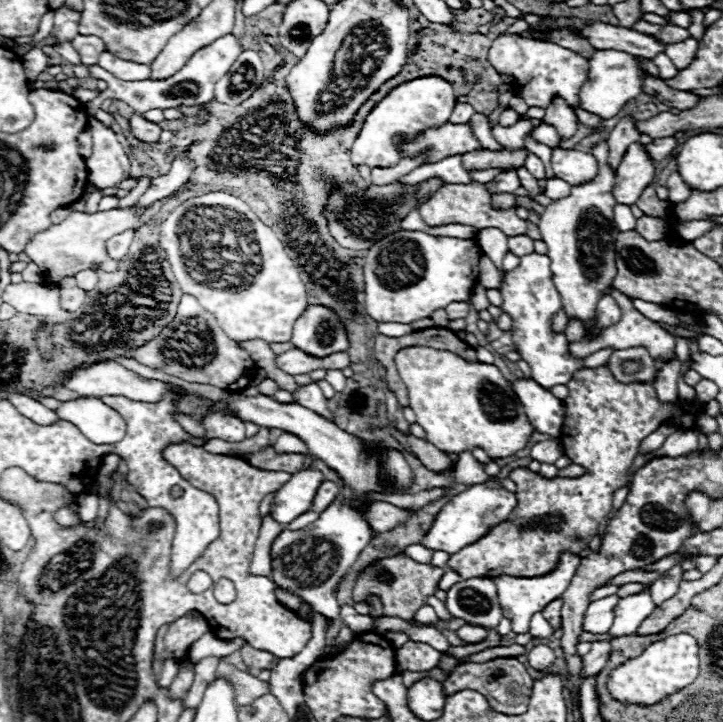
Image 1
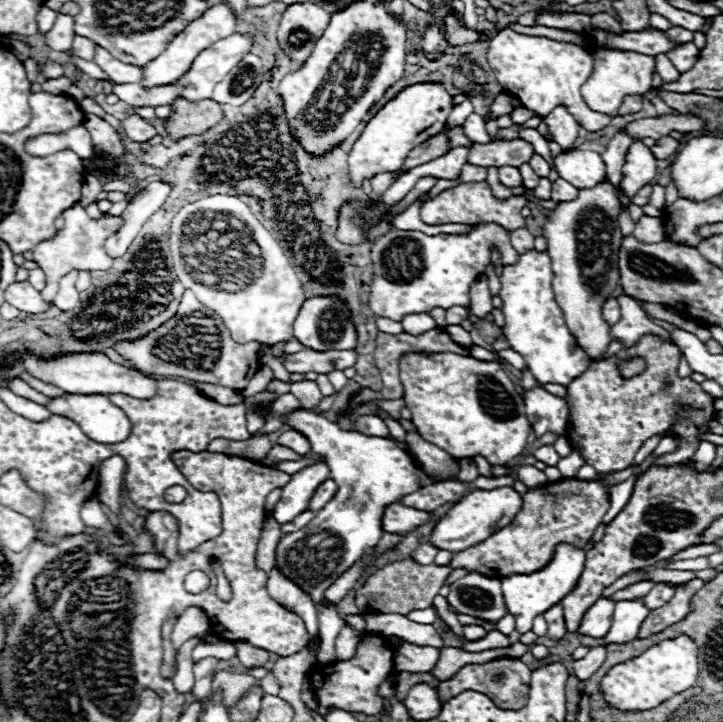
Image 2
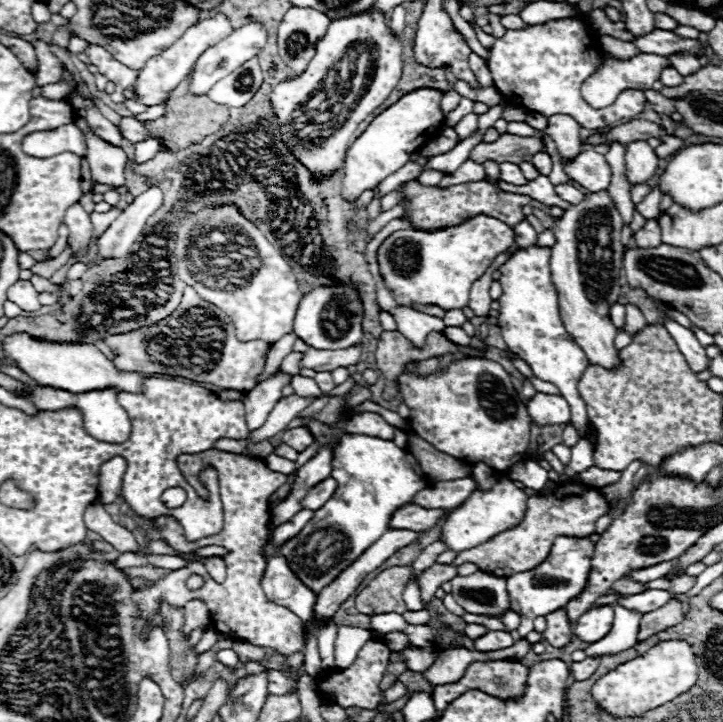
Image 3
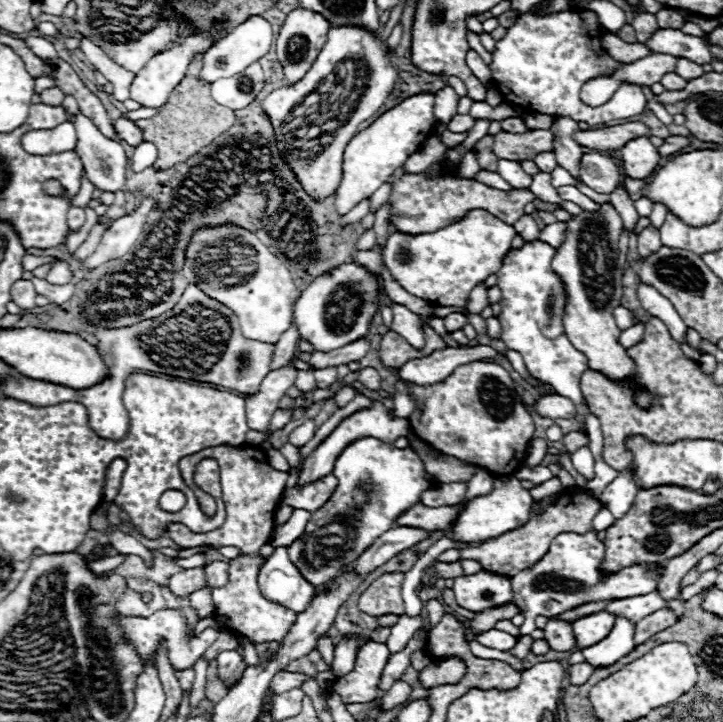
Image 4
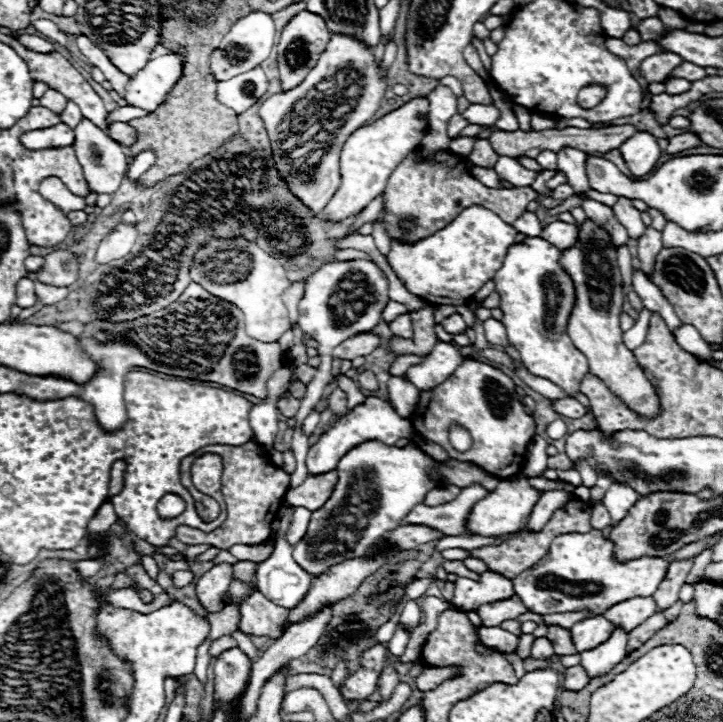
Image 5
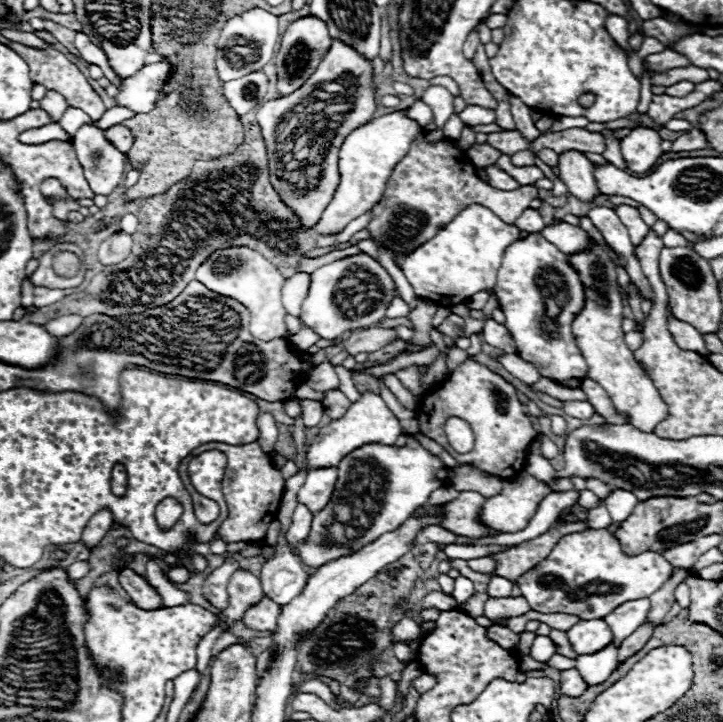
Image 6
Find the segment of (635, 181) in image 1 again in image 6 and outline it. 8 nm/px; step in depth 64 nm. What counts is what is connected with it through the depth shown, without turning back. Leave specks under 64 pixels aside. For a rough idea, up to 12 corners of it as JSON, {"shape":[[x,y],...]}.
{"shape":[[634,128],[620,150],[632,172],[648,172],[662,154],[656,130]]}

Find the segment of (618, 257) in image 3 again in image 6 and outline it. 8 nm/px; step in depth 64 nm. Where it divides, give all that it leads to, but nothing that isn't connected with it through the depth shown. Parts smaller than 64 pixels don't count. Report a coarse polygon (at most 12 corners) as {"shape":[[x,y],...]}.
{"shape":[[602,244],[568,256],[586,308],[574,318],[588,378],[632,426],[666,418],[624,344],[624,292]]}

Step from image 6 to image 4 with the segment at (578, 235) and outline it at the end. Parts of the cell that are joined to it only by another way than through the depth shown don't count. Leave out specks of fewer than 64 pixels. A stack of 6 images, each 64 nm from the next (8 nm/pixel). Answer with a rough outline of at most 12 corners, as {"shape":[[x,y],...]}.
{"shape":[[554,222],[538,240],[558,248],[564,240],[564,222]]}

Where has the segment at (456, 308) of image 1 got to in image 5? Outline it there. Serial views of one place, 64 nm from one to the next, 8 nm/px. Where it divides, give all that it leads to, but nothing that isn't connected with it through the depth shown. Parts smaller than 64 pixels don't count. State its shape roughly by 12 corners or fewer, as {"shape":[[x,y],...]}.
{"shape":[[460,314],[444,318],[442,326],[448,334],[466,330]]}

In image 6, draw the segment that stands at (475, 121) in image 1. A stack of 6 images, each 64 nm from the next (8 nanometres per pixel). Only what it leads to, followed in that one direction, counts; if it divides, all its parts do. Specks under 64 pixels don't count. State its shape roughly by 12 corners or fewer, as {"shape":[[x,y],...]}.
{"shape":[[458,114],[448,118],[444,134],[450,140],[458,140],[466,124]]}

